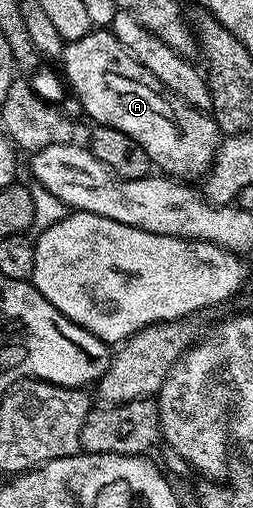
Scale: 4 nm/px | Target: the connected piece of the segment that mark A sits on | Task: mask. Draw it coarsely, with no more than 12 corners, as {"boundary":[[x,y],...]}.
{"boundary":[[94,28],[60,70],[91,123],[201,179],[220,131]]}

